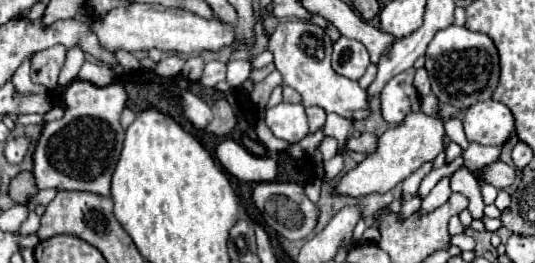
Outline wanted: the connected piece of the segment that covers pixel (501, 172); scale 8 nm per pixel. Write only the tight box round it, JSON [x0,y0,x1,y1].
[480,162,516,190]

